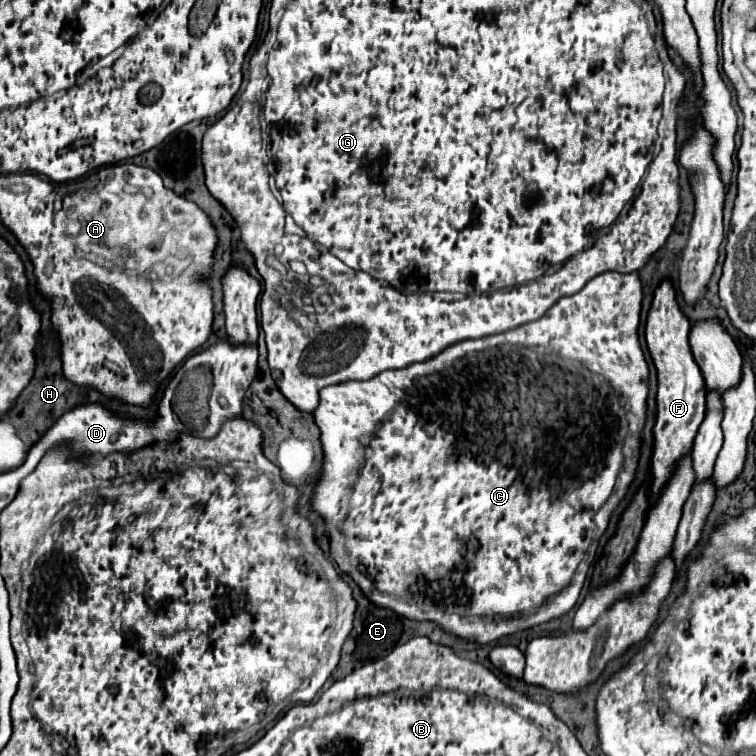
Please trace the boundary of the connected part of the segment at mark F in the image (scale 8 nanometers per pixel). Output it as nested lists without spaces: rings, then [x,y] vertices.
[[[666,278],[654,292],[652,308],[648,312],[648,322],[646,322],[646,342],[654,366],[658,370],[658,414],[654,424],[650,502],[656,500],[660,488],[670,478],[678,458],[682,458],[682,454],[690,450],[694,442],[694,434],[702,422],[702,414],[706,412],[706,384],[700,366],[694,362],[694,356],[690,354],[688,332],[690,332],[690,322],[676,300],[676,288],[672,280]]]

